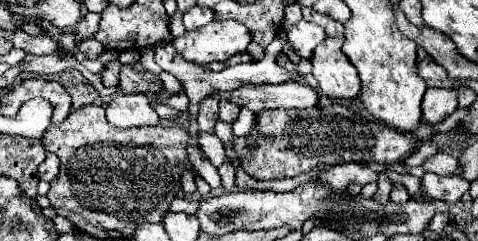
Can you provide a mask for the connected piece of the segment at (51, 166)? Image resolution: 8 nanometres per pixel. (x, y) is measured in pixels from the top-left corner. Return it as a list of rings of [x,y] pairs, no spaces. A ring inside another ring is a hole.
[[[49,153],[39,167],[39,177],[43,181],[53,181],[57,177],[57,173],[59,173],[59,159],[57,159],[57,155]]]

